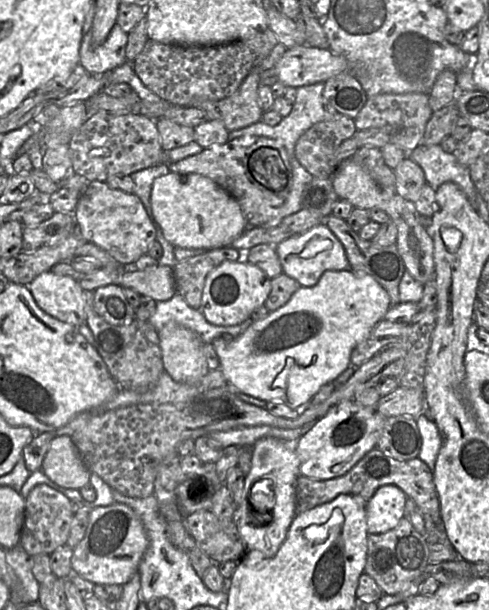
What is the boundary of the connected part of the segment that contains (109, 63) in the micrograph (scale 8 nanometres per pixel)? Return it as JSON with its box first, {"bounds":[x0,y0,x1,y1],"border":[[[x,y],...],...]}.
{"bounds":[79,24,128,74],"border":[[[115,24],[105,42],[98,47],[93,47],[91,29],[82,36],[79,49],[79,64],[88,74],[104,74],[109,72],[127,62],[125,56],[127,41],[128,34],[124,32],[119,25]]]}

